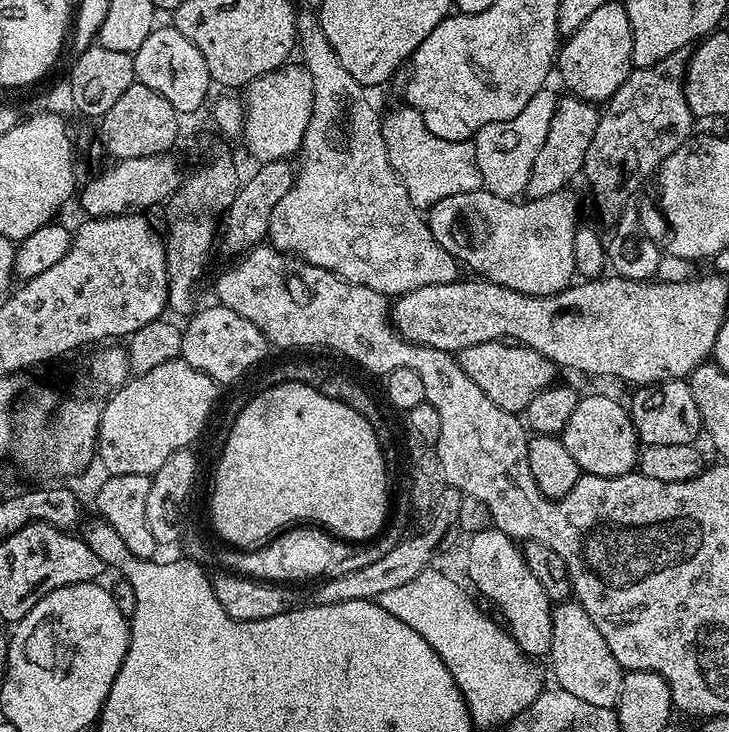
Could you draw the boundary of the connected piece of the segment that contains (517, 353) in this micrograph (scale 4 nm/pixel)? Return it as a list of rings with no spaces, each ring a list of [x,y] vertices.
[[[491,340],[478,346],[470,346],[458,354],[458,359],[462,370],[466,370],[466,375],[481,388],[486,398],[490,398],[490,402],[502,406],[502,410],[517,414],[523,413],[535,392],[552,387],[558,375],[556,365],[538,354],[538,350],[503,340]]]

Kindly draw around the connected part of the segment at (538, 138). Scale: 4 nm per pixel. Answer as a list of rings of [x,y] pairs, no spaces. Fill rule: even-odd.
[[[551,87],[541,88],[530,102],[526,102],[526,110],[506,122],[490,122],[486,126],[475,129],[474,143],[477,152],[478,170],[481,171],[483,187],[495,196],[506,196],[516,198],[523,193],[526,182],[530,178],[530,166],[534,166],[534,157],[538,150],[542,150],[542,142],[546,142],[546,130],[550,130],[550,118],[554,118],[554,110],[558,99],[557,93],[551,92]]]

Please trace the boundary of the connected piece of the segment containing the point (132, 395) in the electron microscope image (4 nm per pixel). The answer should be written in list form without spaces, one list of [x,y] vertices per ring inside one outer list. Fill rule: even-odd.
[[[181,359],[162,362],[160,366],[155,366],[154,370],[149,370],[140,375],[133,375],[131,378],[124,381],[119,388],[111,393],[112,396],[108,401],[103,401],[100,410],[100,425],[98,426],[98,438],[96,439],[96,456],[98,464],[105,469],[107,475],[117,476],[118,474],[142,474],[143,476],[153,476],[162,466],[162,462],[166,462],[166,458],[170,458],[170,454],[174,454],[178,450],[195,445],[195,440],[199,438],[200,431],[208,424],[208,419],[212,416],[212,407],[216,404],[216,391],[218,385],[215,380],[212,380],[206,374],[202,374],[202,370],[194,370],[194,366],[190,366],[190,362]]]

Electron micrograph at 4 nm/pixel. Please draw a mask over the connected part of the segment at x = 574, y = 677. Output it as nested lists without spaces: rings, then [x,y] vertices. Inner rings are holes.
[[[559,601],[552,609],[551,650],[548,662],[556,678],[555,683],[568,694],[581,698],[592,706],[613,709],[623,680],[624,670],[614,658],[598,626],[591,621],[589,614],[579,601]]]

